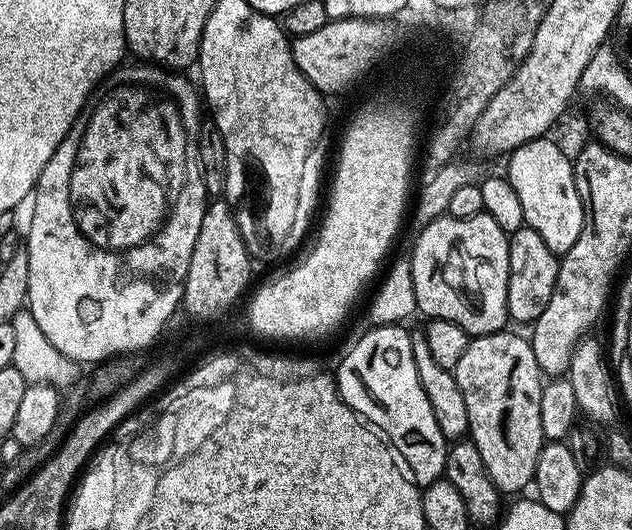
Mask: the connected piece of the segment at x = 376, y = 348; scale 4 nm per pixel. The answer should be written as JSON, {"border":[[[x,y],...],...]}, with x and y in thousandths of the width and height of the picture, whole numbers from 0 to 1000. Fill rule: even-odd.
{"border":[[[636,611],[587,617],[587,626],[576,628],[536,683],[532,723],[543,758],[608,819],[622,851],[639,870],[655,911],[672,917],[701,904],[709,834],[696,819],[696,804],[690,804],[690,781],[677,766],[677,743],[671,743],[665,713],[658,713],[650,628],[639,621]]]}

